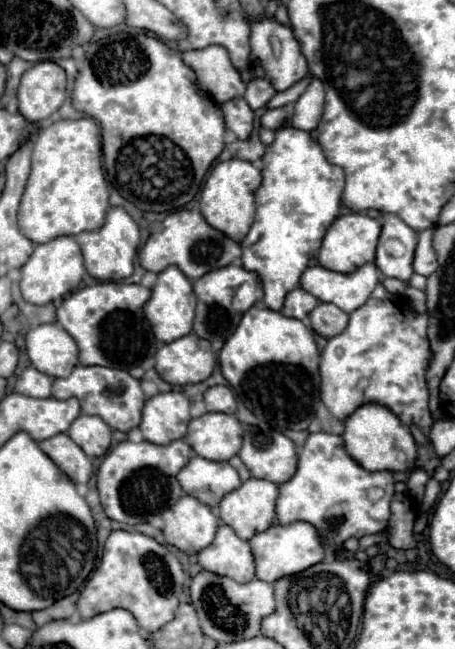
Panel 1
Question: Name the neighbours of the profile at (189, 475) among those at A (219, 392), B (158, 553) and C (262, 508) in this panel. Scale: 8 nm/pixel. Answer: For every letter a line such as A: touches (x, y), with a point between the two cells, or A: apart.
A: apart
B: apart
C: touches (228, 493)

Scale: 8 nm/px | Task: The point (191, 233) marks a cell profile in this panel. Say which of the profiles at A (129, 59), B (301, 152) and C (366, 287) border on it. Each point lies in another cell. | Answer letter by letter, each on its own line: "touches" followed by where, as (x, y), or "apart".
A: touches (175, 210)
B: touches (241, 251)
C: apart

